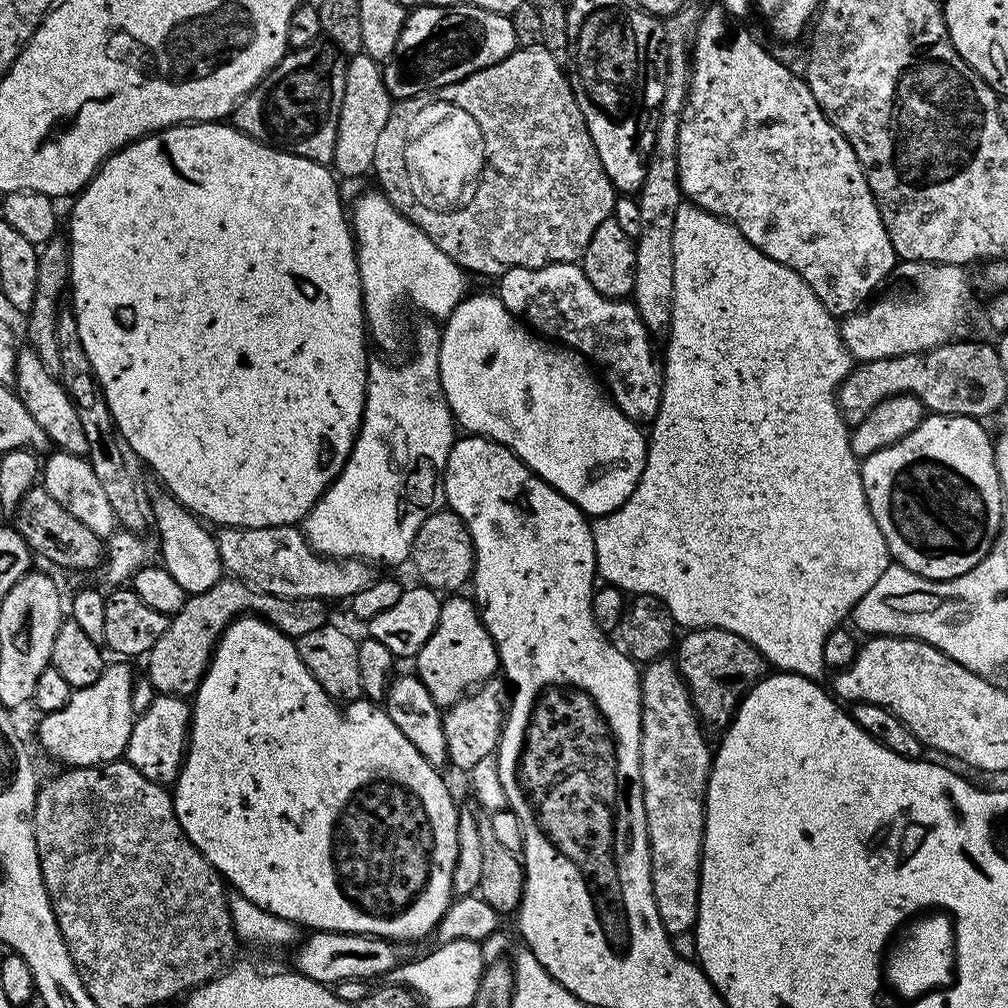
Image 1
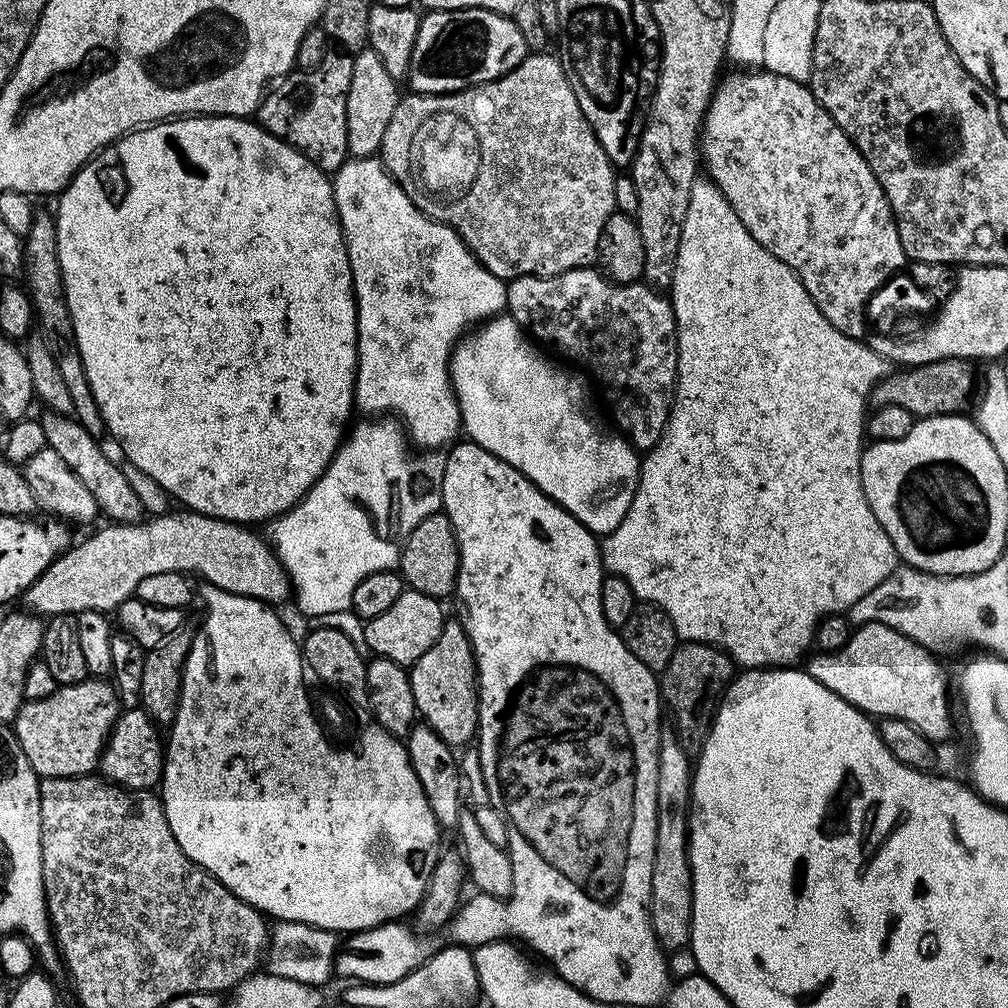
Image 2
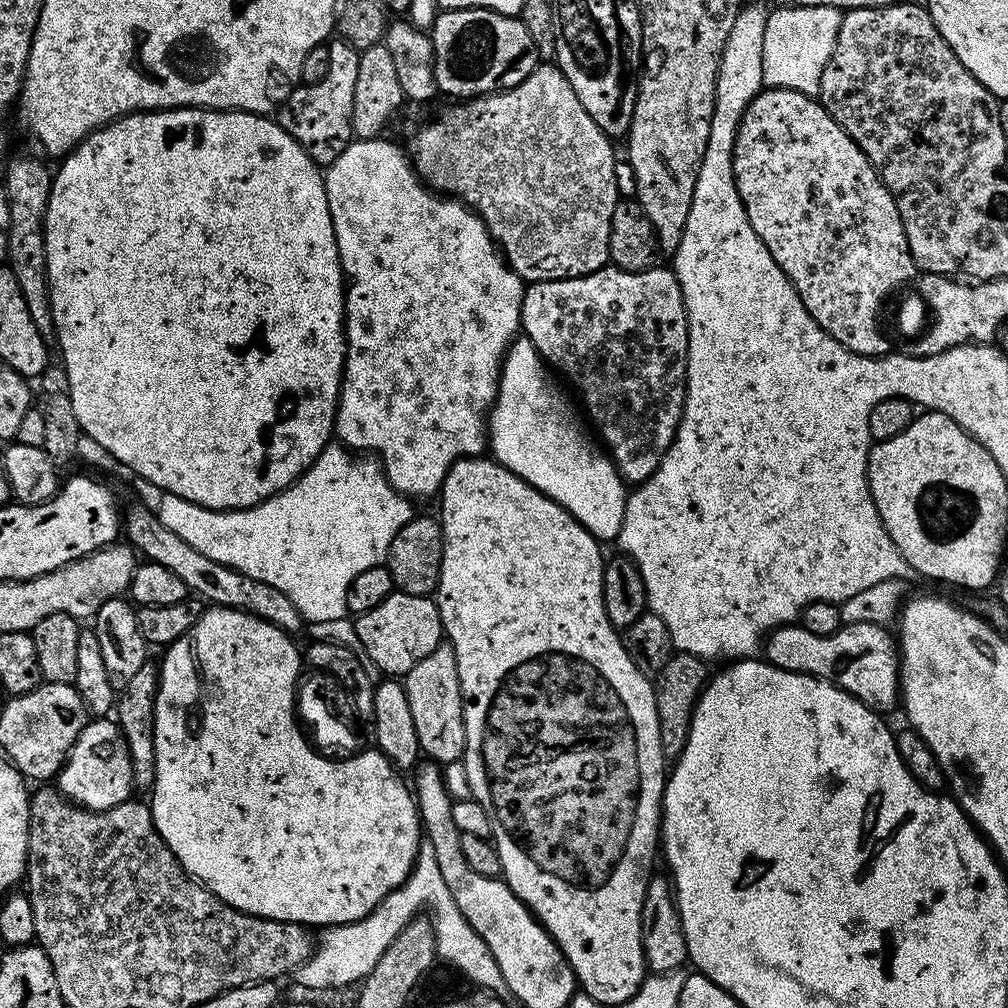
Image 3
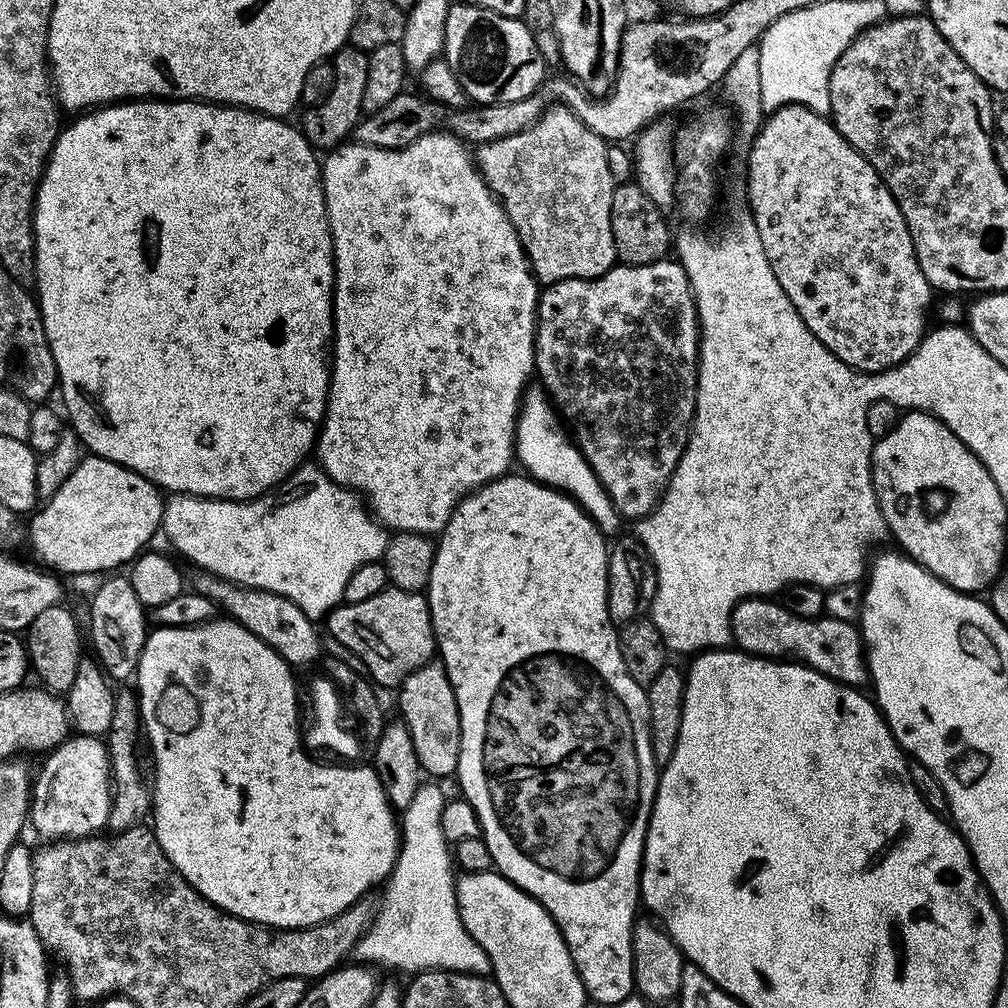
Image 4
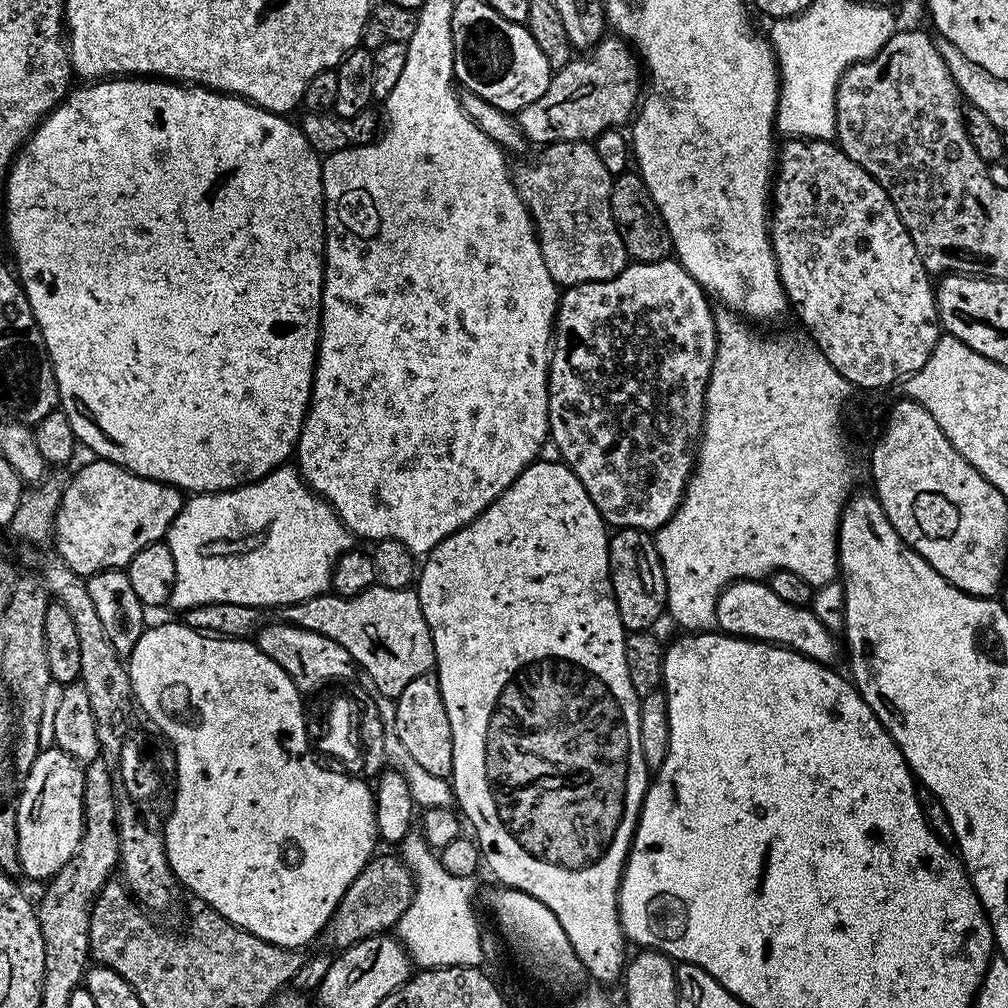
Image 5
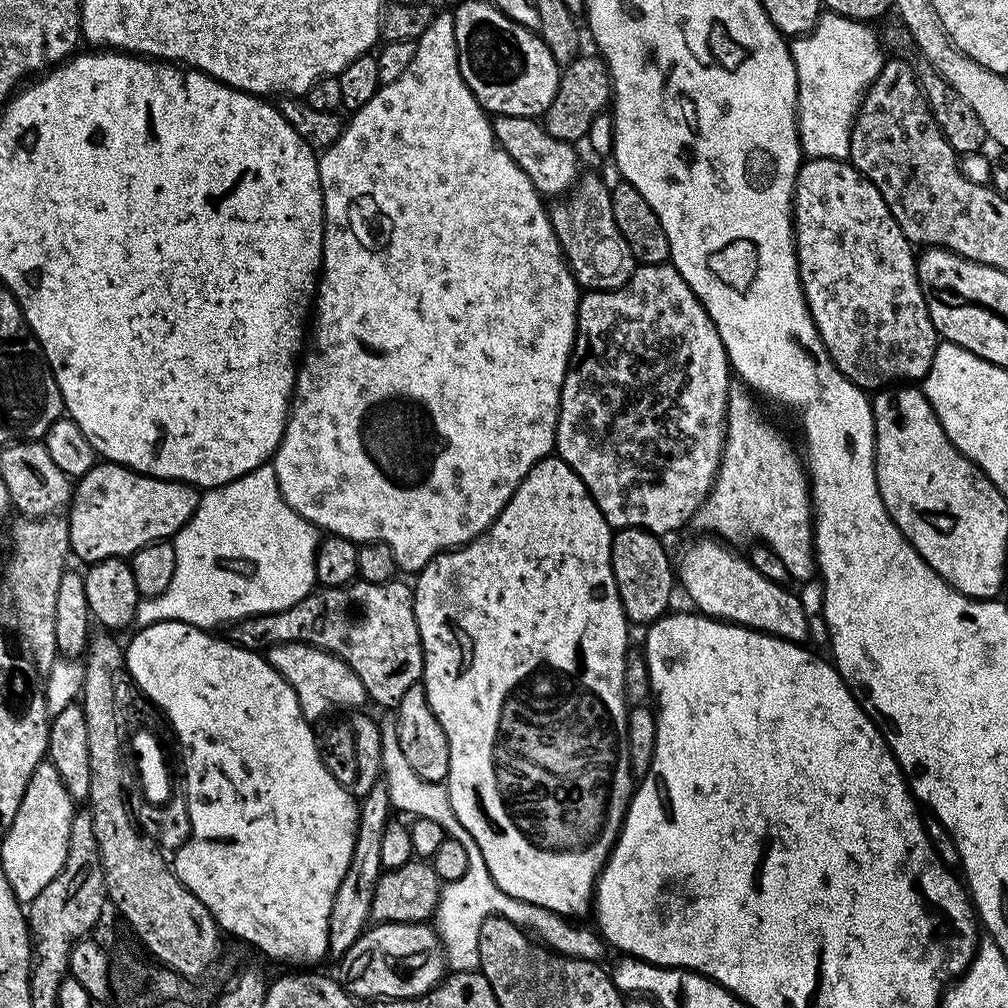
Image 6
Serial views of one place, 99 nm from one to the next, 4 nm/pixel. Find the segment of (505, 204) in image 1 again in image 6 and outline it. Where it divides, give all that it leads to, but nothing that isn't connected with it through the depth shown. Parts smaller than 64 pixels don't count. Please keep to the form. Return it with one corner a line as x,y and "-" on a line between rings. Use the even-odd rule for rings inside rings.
585,171
572,185
572,191
553,204
556,205
551,205
550,215
554,234
581,289
605,292
622,287
638,265
634,254
630,254
630,246
626,246
626,238
618,230
618,222
614,222
609,185
604,185
602,177

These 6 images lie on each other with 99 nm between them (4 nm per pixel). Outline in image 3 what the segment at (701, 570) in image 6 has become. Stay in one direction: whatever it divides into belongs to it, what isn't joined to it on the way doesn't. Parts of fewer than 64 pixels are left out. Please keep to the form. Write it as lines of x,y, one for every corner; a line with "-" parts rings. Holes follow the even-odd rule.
793,622
772,629
762,652
767,663
775,668
828,680
861,700
867,708
885,710
895,704
897,707
900,696
898,644
888,631
883,624
844,624
834,634
819,636

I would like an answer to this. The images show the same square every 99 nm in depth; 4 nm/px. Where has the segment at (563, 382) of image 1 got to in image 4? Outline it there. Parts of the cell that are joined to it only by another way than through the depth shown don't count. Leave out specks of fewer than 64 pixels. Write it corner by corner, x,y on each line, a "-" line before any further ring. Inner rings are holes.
529,386
524,390
520,401
520,415
516,417
514,456
531,479
539,480
550,488
558,488
565,496
572,497
600,527
601,532
611,534
621,531
622,517
616,511
614,502
610,502
610,494
606,494
602,482
598,482
594,470
590,470
586,458
576,448
573,437
566,431
557,409
550,403
550,397
543,387

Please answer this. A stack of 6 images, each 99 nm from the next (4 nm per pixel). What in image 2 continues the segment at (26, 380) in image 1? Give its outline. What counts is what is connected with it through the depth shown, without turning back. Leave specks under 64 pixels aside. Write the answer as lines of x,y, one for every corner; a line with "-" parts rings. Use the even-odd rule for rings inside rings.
45,411
39,417
42,430
46,430
46,442
48,447
78,474
78,479
82,481
82,486
94,494
94,502
101,513
108,515
109,521
118,524
139,524
145,519
144,504
140,501
140,496
136,493
134,485
128,481
128,476
100,449
101,441
95,436
91,436
80,421
72,416
57,416
56,413

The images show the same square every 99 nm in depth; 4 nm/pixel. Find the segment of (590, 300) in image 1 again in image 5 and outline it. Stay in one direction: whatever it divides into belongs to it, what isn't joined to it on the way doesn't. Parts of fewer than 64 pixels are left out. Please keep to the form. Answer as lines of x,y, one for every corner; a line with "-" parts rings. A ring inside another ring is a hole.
675,258
650,262
649,264
632,262
629,263
628,267
623,268
614,278
603,280
602,282
576,284
573,288
566,288
560,292
560,302
556,305
556,322
552,334
552,355
548,366
548,434
550,444
556,447
557,454
555,453
555,455
572,469
573,474
578,478
578,482
582,482
582,486
586,486
586,494
590,494
590,502
594,502
594,506
598,506
600,517
604,519
605,524
611,526
613,529
641,528
643,532
649,534
655,533
656,529
661,528
676,513
684,497
684,491
688,488
688,480
692,477
692,470
695,468
698,459
698,445
704,426
704,399
706,398
708,379
710,378
710,370
714,366
714,354
716,353
716,317
714,315
714,308
708,305
708,300
710,301
709,293
704,291
703,286

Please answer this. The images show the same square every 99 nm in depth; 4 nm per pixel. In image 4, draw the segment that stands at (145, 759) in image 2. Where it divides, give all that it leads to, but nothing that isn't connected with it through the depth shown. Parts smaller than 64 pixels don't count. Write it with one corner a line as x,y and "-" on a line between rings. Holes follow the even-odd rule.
73,735
65,738
58,747
43,757
44,765
34,776
30,801
30,828
45,841
83,838
96,833
107,825
112,809
112,767
108,761
108,745
99,736

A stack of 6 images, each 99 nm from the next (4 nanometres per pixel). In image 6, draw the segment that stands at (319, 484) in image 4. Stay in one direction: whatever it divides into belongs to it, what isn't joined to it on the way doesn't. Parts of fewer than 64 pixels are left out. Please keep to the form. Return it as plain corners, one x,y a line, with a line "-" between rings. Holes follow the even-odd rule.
271,463
250,470
242,478
217,488
207,489
201,495
194,514
172,540
176,565
170,586
157,596
146,596
136,607
135,623
148,628
163,620
177,620
196,628
216,630
219,624
231,625
248,616
265,616
302,602
317,587
316,548
322,536
315,524
298,514
282,498
276,471

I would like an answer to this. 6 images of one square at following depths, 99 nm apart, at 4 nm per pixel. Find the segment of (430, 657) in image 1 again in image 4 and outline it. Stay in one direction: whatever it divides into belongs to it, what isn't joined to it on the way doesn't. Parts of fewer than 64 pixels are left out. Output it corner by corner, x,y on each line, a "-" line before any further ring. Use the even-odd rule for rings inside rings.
429,662
423,664
414,674
407,676
398,689
398,716
410,730
410,738
414,738
414,754
418,754
418,762
425,773
433,778
455,776
460,753
460,711
454,694
454,686
450,686
450,678
446,674
443,663

